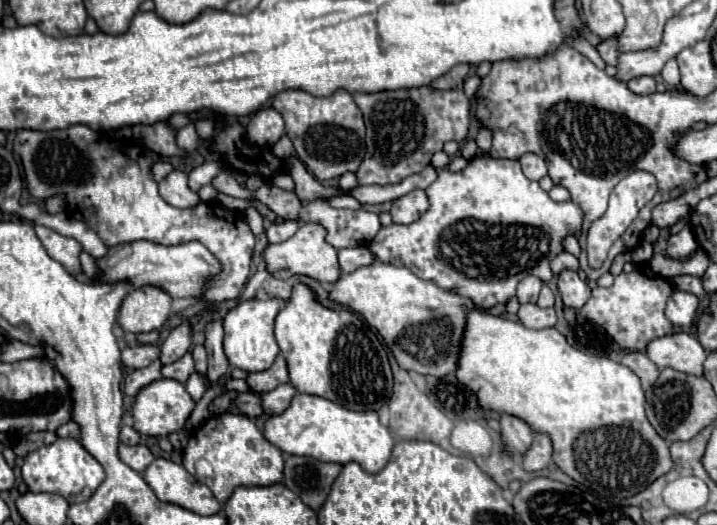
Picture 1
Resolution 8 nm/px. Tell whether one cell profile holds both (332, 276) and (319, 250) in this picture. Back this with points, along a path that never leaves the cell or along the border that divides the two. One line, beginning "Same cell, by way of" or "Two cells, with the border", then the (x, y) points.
Same cell, by way of (320, 267)

